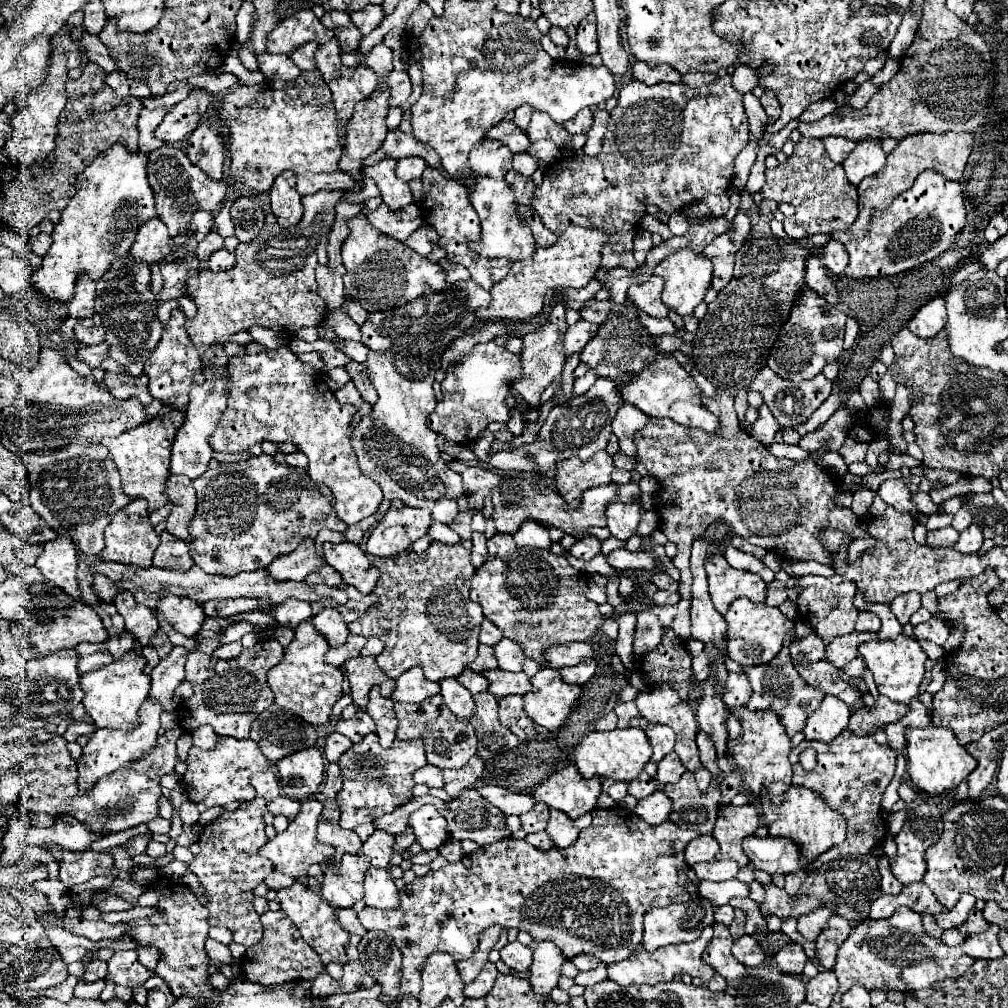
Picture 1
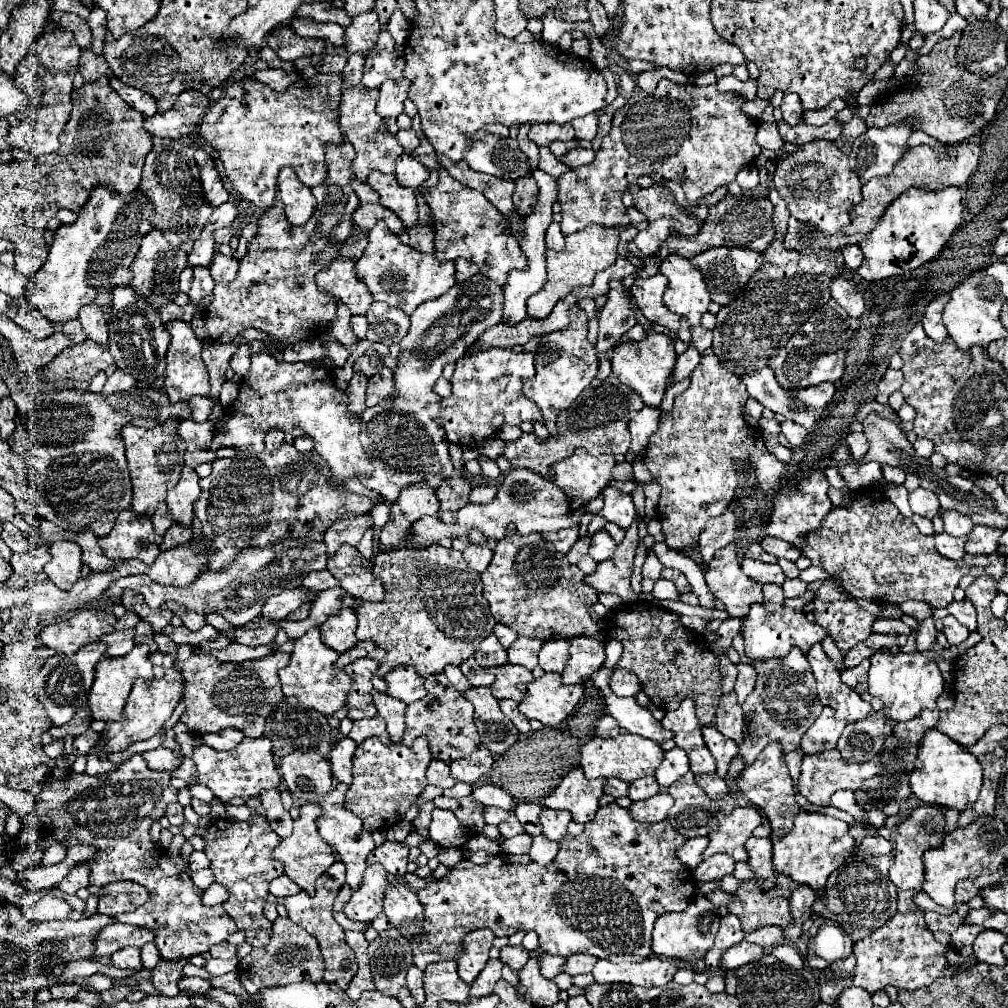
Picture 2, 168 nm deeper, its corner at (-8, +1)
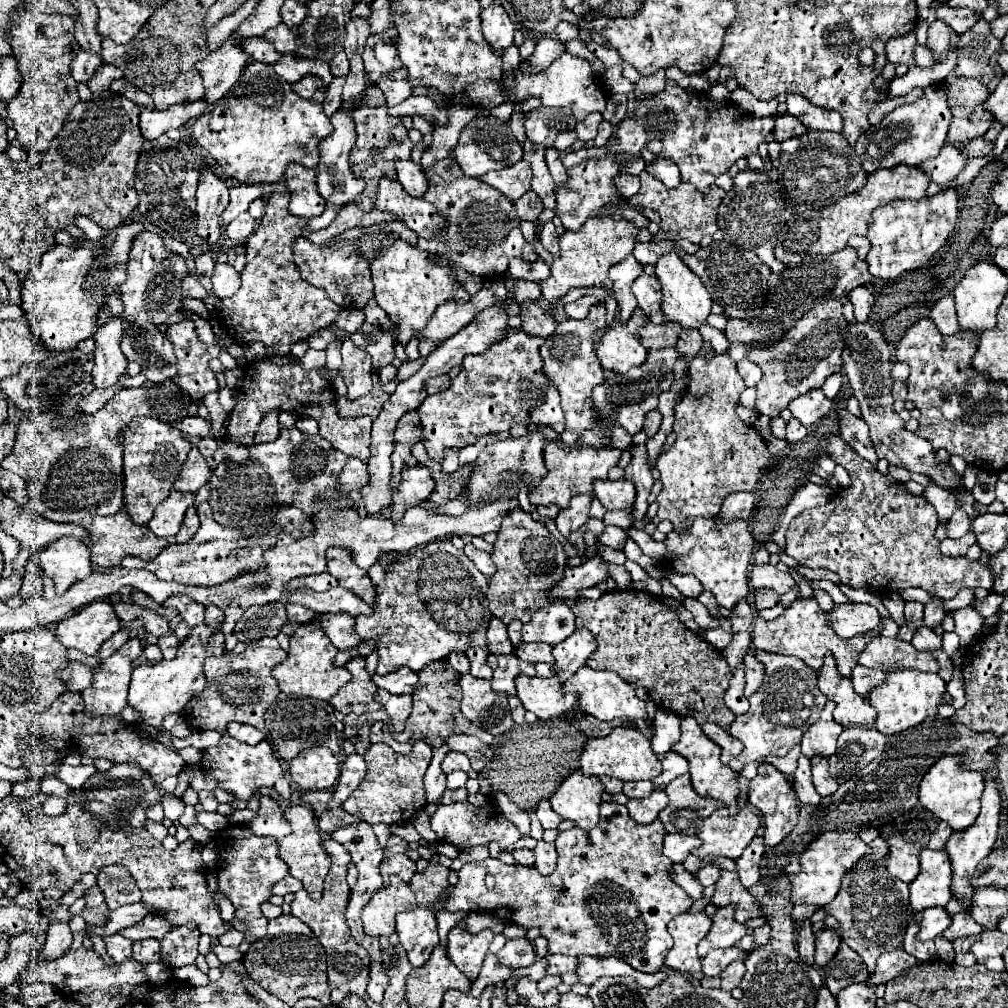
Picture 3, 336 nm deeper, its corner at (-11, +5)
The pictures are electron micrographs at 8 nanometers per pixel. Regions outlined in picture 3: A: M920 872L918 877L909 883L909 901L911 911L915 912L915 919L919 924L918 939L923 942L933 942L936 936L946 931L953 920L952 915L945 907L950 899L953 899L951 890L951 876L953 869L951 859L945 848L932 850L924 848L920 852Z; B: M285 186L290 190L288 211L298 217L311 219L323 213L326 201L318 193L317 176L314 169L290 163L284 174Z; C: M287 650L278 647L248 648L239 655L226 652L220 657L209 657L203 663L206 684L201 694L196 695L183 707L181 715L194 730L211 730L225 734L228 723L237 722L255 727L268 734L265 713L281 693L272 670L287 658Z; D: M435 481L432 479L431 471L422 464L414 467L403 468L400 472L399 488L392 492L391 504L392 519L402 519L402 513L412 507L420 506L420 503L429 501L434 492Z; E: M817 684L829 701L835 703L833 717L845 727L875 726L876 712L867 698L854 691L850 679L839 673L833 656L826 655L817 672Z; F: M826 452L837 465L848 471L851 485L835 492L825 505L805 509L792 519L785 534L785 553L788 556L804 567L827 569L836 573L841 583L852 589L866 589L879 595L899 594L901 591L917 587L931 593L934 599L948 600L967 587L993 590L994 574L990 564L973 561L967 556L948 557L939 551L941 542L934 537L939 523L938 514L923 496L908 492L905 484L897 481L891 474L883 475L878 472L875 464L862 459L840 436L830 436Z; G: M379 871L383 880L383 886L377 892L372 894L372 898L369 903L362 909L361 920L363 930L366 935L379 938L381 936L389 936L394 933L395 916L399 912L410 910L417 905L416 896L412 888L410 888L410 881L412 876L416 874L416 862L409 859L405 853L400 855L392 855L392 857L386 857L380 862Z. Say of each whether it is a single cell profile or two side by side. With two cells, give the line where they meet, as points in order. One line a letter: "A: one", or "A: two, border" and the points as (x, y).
A: two, border (944, 907), (932, 906), (915, 912)
B: one
C: one
D: one
E: one
F: one
G: two, border (408, 883), (393, 874), (388, 879), (388, 882), (383, 884)

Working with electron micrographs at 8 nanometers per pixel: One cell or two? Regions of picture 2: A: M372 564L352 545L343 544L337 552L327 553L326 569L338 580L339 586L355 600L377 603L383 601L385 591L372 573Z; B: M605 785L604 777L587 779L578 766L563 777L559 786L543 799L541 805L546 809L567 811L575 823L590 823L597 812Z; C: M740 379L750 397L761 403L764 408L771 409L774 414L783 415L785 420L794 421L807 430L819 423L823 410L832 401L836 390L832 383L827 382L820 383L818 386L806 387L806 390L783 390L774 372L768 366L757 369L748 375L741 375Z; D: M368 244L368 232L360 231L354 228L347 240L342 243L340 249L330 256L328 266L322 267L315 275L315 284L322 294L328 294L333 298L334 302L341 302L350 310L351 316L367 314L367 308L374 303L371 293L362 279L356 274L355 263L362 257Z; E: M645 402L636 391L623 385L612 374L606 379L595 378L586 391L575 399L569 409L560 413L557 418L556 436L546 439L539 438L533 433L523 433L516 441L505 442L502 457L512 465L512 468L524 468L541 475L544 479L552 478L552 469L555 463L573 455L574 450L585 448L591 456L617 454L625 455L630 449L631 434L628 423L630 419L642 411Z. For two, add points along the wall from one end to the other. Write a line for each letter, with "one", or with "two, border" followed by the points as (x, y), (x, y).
A: one
B: one
C: one
D: one
E: one

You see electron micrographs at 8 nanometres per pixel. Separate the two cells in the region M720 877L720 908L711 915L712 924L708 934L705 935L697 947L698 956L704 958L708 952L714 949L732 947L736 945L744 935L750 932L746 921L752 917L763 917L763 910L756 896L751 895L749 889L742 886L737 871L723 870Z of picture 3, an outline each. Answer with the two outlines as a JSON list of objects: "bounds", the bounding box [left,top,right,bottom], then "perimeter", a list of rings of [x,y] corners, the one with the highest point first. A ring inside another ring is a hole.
[{"bounds":[720,870,763,923],"perimeter":[[[723,870],[720,877],[720,908],[731,906],[735,919],[746,923],[752,917],[763,917],[763,910],[756,896],[742,886],[737,871]]]},{"bounds":[697,906,750,958],"perimeter":[[[731,906],[718,908],[718,911],[711,915],[711,918],[711,929],[700,940],[697,947],[698,956],[701,958],[714,949],[736,945],[744,935],[750,932],[744,923],[735,919],[735,910]]]}]

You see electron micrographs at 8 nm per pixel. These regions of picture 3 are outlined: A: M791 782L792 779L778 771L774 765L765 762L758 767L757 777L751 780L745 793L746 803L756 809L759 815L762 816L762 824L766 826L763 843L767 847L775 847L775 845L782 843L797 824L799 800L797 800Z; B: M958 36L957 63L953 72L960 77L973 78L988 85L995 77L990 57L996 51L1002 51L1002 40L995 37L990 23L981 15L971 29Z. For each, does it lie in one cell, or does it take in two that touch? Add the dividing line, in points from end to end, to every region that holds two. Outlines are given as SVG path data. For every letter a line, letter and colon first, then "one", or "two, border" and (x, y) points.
A: one
B: one

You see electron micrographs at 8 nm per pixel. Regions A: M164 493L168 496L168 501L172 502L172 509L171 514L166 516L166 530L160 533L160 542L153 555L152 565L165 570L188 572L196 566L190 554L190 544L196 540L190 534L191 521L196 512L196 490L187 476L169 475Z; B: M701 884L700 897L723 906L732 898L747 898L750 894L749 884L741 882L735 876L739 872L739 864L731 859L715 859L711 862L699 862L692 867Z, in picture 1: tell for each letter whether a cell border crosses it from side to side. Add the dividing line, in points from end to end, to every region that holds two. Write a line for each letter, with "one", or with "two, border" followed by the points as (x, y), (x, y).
A: two, border (166, 531), (178, 537), (189, 544)
B: two, border (735, 878), (732, 877), (718, 882), (711, 880), (702, 881)

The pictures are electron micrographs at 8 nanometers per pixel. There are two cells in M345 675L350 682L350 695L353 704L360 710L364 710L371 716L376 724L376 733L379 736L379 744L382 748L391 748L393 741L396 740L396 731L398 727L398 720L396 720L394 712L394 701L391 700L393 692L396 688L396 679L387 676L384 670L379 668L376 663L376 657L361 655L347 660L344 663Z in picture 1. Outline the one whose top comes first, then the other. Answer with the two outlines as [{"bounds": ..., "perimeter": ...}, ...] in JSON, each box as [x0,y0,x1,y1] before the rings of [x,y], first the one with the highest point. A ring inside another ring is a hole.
[{"bounds":[344,655,396,710],"perimeter":[[[361,655],[347,660],[344,663],[345,675],[350,682],[350,695],[353,704],[360,710],[364,710],[368,704],[368,694],[371,688],[380,687],[383,698],[391,698],[396,688],[396,679],[387,676],[384,670],[379,668],[376,657]]]},{"bounds":[364,687,398,748],"perimeter":[[[380,687],[371,688],[368,694],[368,704],[364,711],[371,716],[376,724],[376,733],[379,736],[379,744],[382,748],[391,748],[396,740],[398,720],[394,712],[394,701],[391,698],[383,698]]]}]

